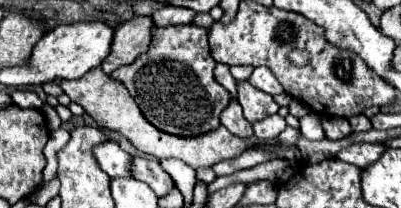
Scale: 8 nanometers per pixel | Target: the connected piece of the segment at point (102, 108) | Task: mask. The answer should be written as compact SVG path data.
M100 67L94 69L94 71L88 71L86 75L82 75L82 79L60 79L58 85L64 89L64 93L76 101L78 105L84 107L84 111L88 115L92 115L96 119L96 123L100 127L106 127L106 129L114 129L114 131L120 131L126 139L132 141L132 145L146 153L146 155L152 155L156 159L180 159L184 161L186 165L190 165L192 169L200 169L200 167L210 167L222 159L232 159L232 157L238 157L240 153L244 153L250 145L254 143L272 143L276 145L276 139L270 139L270 141L260 141L260 139L242 139L242 137L236 137L232 135L226 127L218 127L214 131L208 131L204 135L196 135L196 137L180 137L180 135L170 135L170 133L164 133L160 129L156 129L146 117L144 113L138 109L138 105L134 103L132 95L126 91L126 87L122 83L118 83L116 79L112 79L110 75L106 75Z

